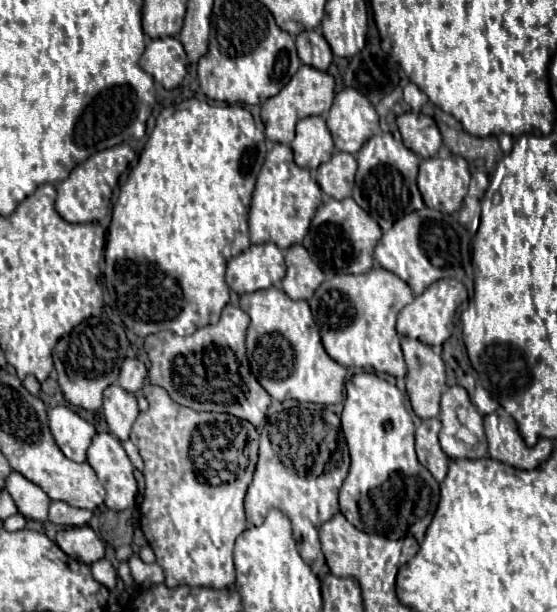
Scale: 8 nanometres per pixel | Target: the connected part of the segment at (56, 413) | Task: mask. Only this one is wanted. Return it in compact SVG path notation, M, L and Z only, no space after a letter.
M55 406L47 410L49 430L59 450L73 462L85 462L85 452L95 436L95 426L83 420L67 406Z

